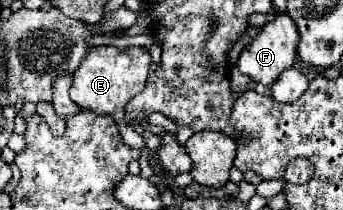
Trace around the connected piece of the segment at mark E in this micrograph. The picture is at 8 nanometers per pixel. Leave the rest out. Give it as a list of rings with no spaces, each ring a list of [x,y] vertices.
[[[110,45],[94,47],[90,49],[90,53],[86,53],[80,69],[76,69],[72,75],[70,97],[82,109],[112,115],[118,125],[126,125],[124,107],[134,95],[138,95],[144,89],[148,67],[150,67],[150,51],[146,47],[128,47],[128,49],[118,49]]]

